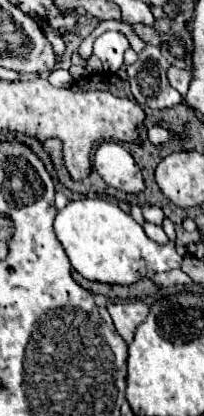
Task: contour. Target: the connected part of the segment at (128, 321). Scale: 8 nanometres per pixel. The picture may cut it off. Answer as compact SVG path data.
M136 299L134 303L120 303L120 301L108 303L106 309L108 309L108 313L110 313L110 317L112 317L114 325L116 325L118 335L126 343L130 343L130 339L134 337L134 329L140 323L144 323L144 319L146 319L146 315L150 311L148 305L144 301L140 301L140 299Z

